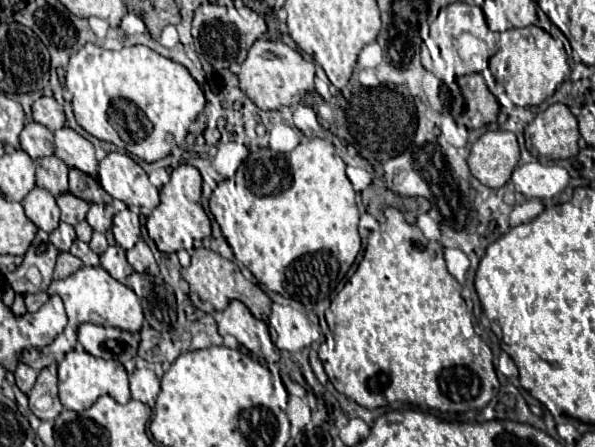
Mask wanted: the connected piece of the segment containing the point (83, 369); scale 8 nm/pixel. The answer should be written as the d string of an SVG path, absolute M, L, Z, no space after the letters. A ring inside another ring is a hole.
M81 349L69 351L65 359L59 363L59 401L67 409L79 413L83 409L89 409L101 395L111 395L119 403L127 403L131 399L125 367L119 361L105 361Z

